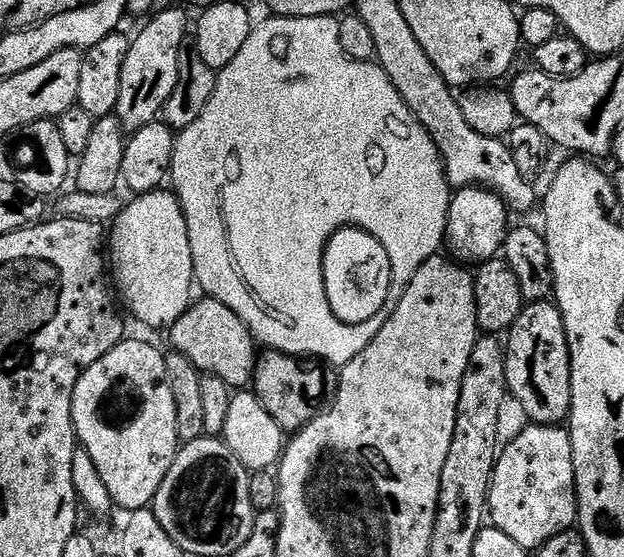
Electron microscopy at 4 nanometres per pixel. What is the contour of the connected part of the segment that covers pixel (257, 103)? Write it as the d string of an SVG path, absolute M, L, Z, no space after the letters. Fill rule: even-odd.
M274 16L269 19L264 21L259 28L258 25L251 27L248 42L244 42L240 54L236 54L236 58L232 58L232 62L228 62L228 66L224 66L217 73L214 93L212 98L208 98L208 106L204 106L200 118L196 118L192 126L183 128L177 133L169 183L184 210L184 218L188 222L188 242L192 246L192 266L197 287L203 288L206 291L203 293L209 299L224 302L224 306L228 306L232 314L236 314L245 322L259 345L299 358L319 356L327 365L341 366L352 362L352 358L356 358L360 350L364 350L374 341L376 334L380 334L380 326L384 326L392 310L396 310L416 270L420 270L420 266L424 266L428 258L437 256L443 251L452 189L450 181L446 178L446 167L442 164L442 156L438 153L438 147L434 145L434 139L427 134L424 126L420 126L412 110L408 110L404 98L400 98L388 74L384 74L384 70L376 62L350 60L348 54L344 54L344 46L340 46L340 26L335 17ZM342 228L359 228L372 234L372 238L376 238L376 242L380 242L380 246L388 250L388 258L394 265L394 277L390 283L388 298L380 314L372 314L368 322L345 324L340 318L336 318L326 297L324 286L326 244Z

